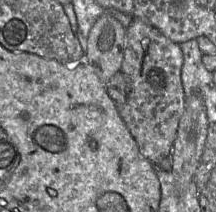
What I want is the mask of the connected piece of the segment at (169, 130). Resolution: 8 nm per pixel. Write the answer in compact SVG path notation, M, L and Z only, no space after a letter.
M133 17L125 29L125 50L120 72L130 78L131 90L125 102L116 107L141 155L156 166L170 156L184 112L186 97L181 81L183 52L178 43L139 17Z

